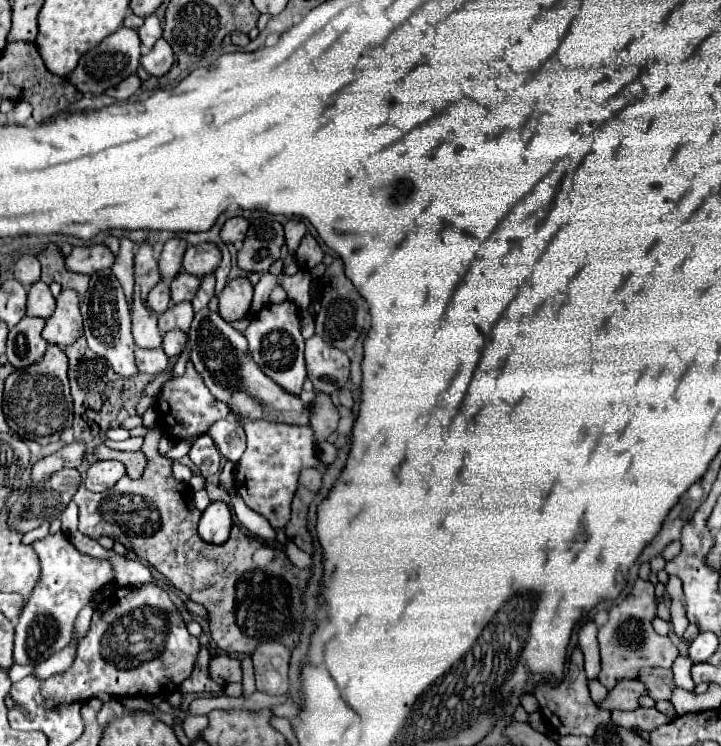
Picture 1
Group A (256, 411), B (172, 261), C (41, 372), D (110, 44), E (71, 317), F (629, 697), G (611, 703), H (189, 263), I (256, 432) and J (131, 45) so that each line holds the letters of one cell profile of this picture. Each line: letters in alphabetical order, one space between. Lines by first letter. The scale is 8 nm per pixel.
A
B
C
D J
E
F G
H
I

